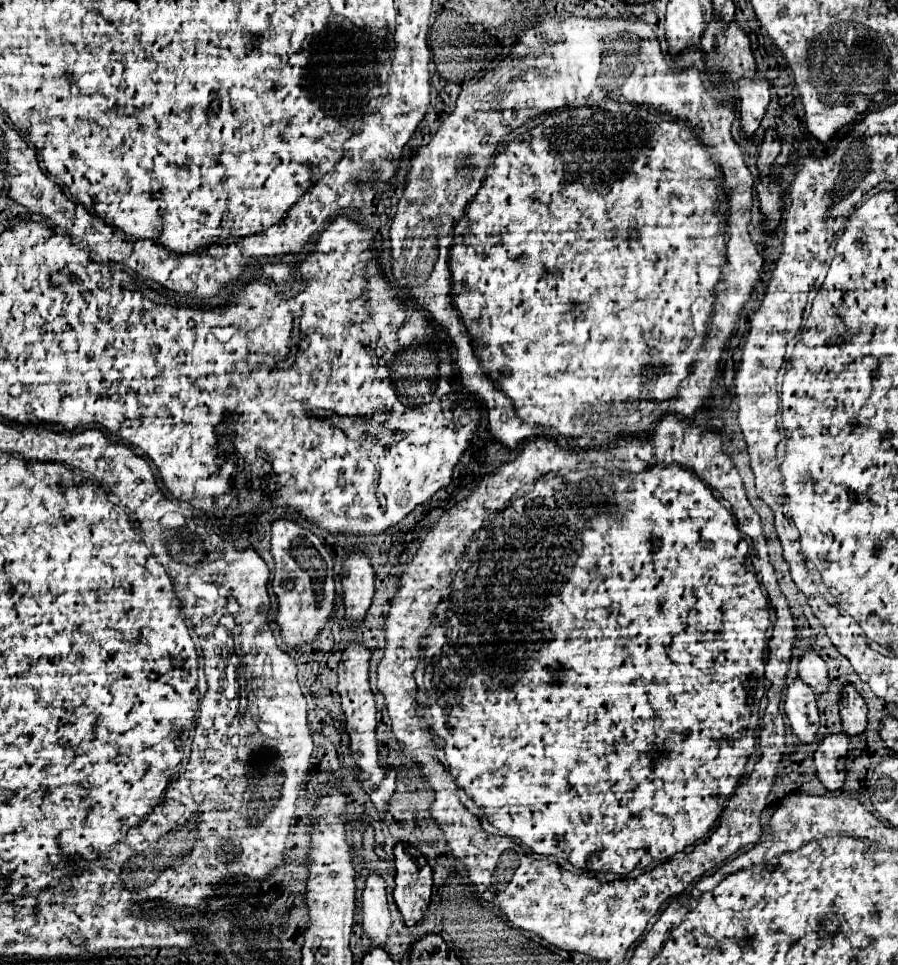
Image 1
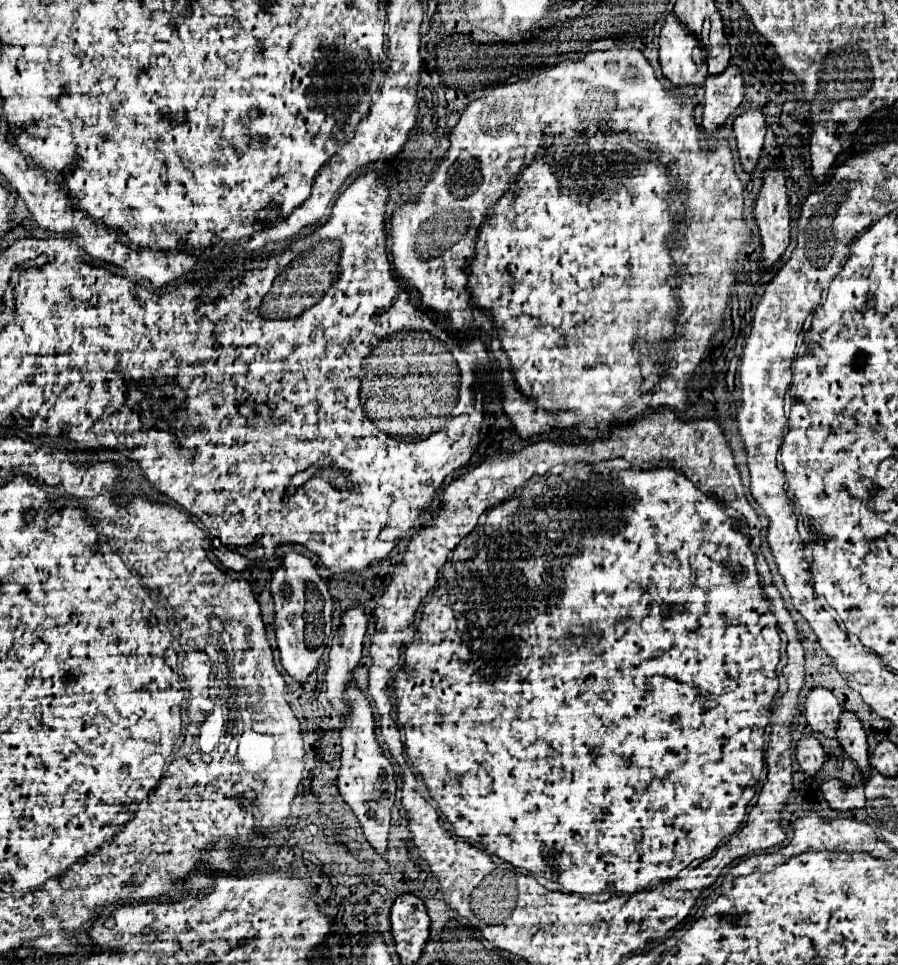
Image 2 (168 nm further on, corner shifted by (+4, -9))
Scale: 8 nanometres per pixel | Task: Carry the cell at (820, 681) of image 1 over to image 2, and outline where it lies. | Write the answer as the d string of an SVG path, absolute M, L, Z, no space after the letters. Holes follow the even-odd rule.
M817 686L811 688L805 696L805 718L815 732L823 732L825 736L835 736L837 720L841 714L839 700L831 694L831 690Z

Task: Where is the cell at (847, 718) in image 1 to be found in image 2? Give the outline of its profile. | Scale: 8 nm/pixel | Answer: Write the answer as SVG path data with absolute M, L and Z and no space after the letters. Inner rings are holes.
M843 710L837 726L837 740L841 742L843 750L859 764L859 768L865 774L865 780L869 778L869 752L867 752L867 736L863 730L861 720L855 712Z

